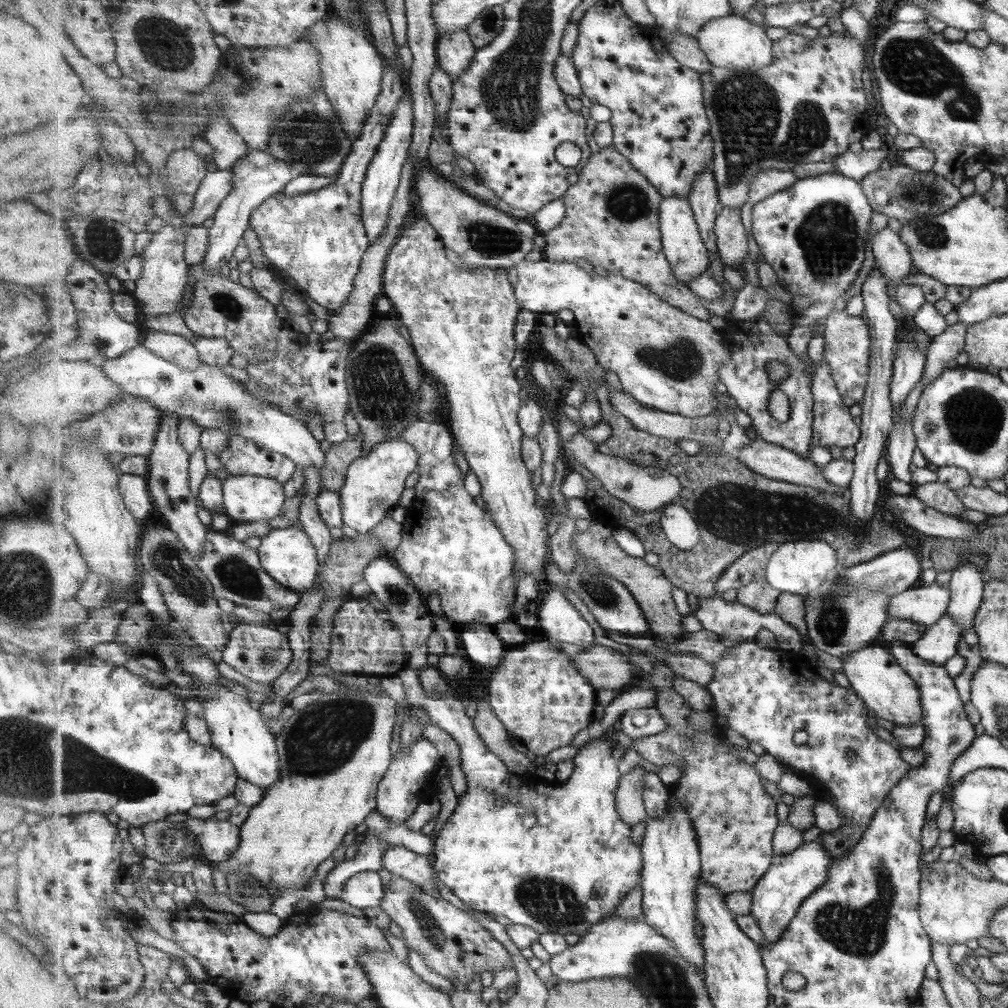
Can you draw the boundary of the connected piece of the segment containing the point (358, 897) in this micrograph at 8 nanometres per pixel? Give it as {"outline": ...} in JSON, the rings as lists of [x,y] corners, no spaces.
{"outline":[[[377,871],[356,874],[344,886],[342,900],[360,910],[372,908],[377,910],[385,896],[386,886]]]}

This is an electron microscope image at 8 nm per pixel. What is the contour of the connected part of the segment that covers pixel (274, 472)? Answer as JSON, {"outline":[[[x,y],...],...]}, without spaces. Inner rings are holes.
{"outline":[[[231,435],[225,450],[217,454],[228,476],[262,476],[285,484],[298,469],[296,462],[274,450],[261,448],[243,435]]]}

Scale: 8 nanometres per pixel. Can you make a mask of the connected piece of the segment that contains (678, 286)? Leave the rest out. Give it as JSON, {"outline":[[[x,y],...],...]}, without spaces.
{"outline":[[[615,146],[601,148],[593,155],[562,199],[567,210],[565,220],[555,230],[539,234],[547,242],[545,259],[576,263],[578,258],[585,258],[593,265],[649,287],[666,303],[687,314],[705,322],[711,320],[711,312],[701,304],[701,297],[677,280],[666,257],[660,230],[660,206],[664,196]]]}

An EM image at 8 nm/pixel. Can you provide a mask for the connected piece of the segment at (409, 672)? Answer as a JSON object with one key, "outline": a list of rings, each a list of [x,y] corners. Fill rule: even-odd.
{"outline":[[[411,668],[402,670],[398,676],[401,677],[404,682],[407,693],[406,698],[410,707],[413,709],[421,707],[421,709],[429,715],[430,723],[446,730],[458,742],[460,747],[461,769],[466,778],[467,790],[460,796],[455,810],[446,820],[446,823],[438,832],[435,840],[436,847],[434,848],[434,855],[436,859],[433,867],[440,881],[463,903],[474,910],[494,914],[496,916],[505,916],[511,923],[530,926],[533,930],[540,932],[540,934],[551,931],[553,934],[562,934],[563,936],[567,936],[567,934],[577,934],[582,937],[590,931],[593,925],[596,925],[604,919],[615,916],[614,912],[617,910],[617,907],[628,897],[628,894],[632,892],[632,890],[635,890],[638,884],[640,884],[642,870],[644,869],[644,854],[642,853],[641,846],[637,846],[637,843],[633,840],[632,826],[624,818],[621,818],[617,808],[616,792],[620,789],[620,780],[623,776],[621,772],[619,772],[619,768],[617,768],[617,766],[619,766],[619,757],[614,733],[610,735],[604,732],[599,737],[588,741],[582,747],[578,748],[578,753],[572,758],[576,766],[574,773],[567,782],[559,782],[561,790],[541,790],[541,784],[537,784],[537,788],[535,788],[535,792],[533,792],[533,786],[523,786],[521,792],[519,792],[519,798],[517,798],[517,773],[510,770],[509,766],[503,762],[502,758],[498,754],[495,754],[481,740],[481,737],[474,728],[474,722],[465,714],[466,707],[463,706],[463,700],[460,700],[455,692],[445,693],[440,698],[435,698],[435,700],[433,700],[433,698],[427,694],[427,690],[421,686],[416,670]],[[533,800],[535,800],[535,818],[537,818],[537,822],[535,822],[535,824],[525,824],[525,818],[533,816]]]}

